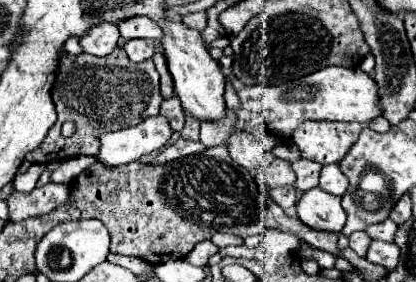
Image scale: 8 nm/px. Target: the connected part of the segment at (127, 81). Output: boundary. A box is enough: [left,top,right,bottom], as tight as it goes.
[27,47,163,163]

